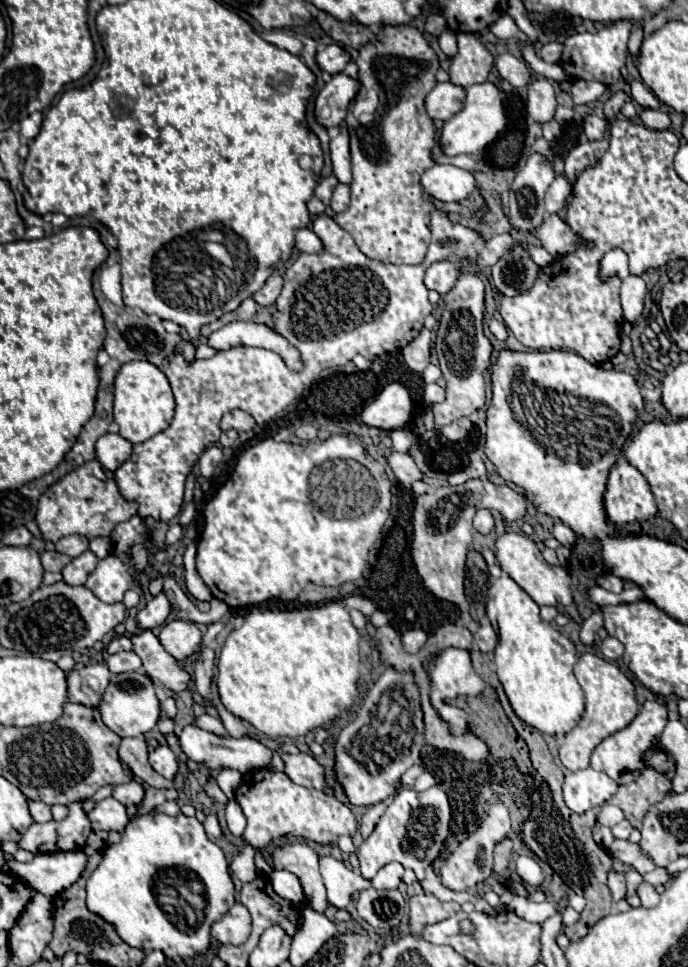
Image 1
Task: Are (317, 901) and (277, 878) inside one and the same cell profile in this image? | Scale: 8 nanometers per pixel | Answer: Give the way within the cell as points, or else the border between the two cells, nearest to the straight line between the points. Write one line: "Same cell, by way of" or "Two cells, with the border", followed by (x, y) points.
Two cells, with the border (273, 869), (290, 871), (290, 873), (294, 873), (294, 875), (298, 877), (304, 890), (305, 905)

